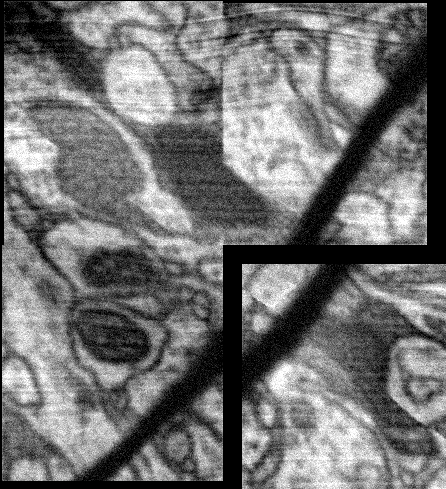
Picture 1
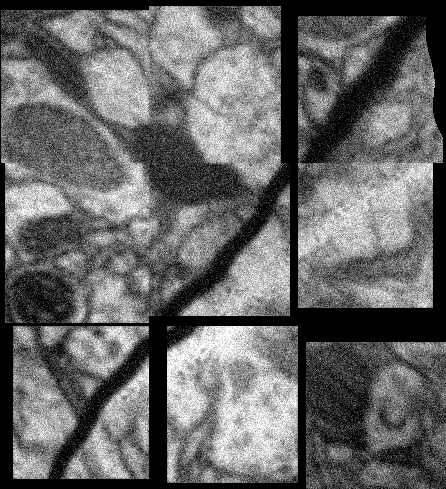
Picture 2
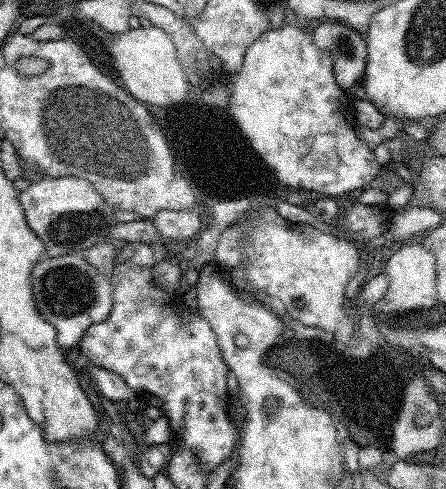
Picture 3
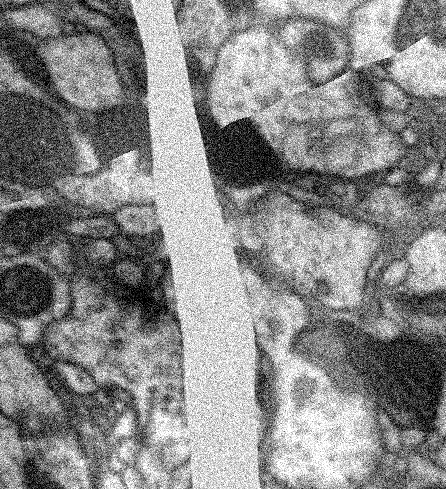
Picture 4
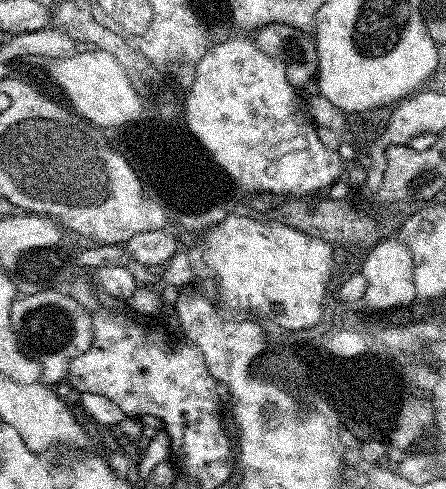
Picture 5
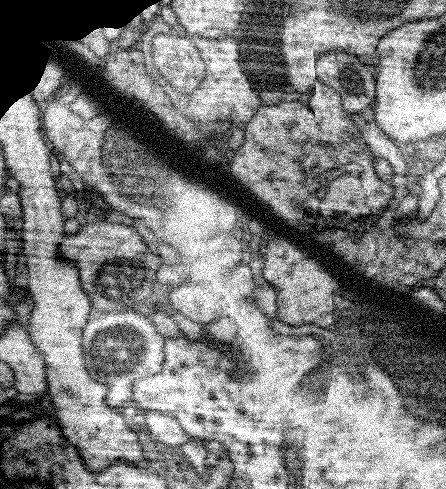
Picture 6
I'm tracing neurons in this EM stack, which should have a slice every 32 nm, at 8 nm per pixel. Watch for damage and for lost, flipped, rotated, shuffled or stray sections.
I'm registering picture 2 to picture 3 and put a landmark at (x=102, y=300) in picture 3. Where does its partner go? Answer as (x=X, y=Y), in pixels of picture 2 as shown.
(x=74, y=310)

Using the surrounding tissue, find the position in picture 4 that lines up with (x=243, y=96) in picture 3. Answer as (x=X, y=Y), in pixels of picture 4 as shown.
(x=219, y=95)

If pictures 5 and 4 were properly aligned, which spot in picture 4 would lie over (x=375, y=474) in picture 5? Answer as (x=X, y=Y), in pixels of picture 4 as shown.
(x=413, y=460)

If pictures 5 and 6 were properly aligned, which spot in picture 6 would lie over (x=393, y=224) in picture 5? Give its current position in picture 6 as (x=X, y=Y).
(x=436, y=264)

